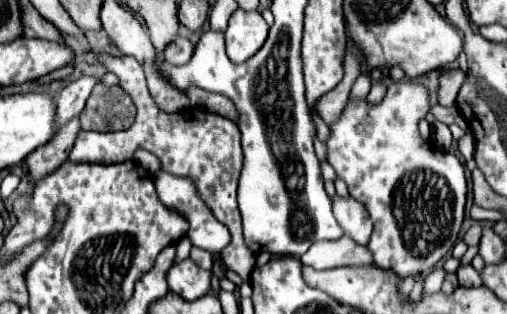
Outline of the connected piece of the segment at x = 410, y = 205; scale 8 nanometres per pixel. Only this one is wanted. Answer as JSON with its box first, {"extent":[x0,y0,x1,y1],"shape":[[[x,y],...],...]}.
{"extent":[326,81,466,277],"shape":[[[412,81],[390,83],[386,97],[380,103],[368,103],[366,99],[348,101],[340,119],[330,125],[330,137],[326,139],[328,163],[336,169],[348,185],[348,193],[354,195],[370,213],[374,231],[368,241],[374,264],[382,269],[392,269],[398,277],[414,273],[416,277],[432,267],[454,247],[466,205],[466,177],[460,159],[452,153],[436,149],[424,141],[418,131],[420,119],[430,111],[430,93],[424,85]]]}

